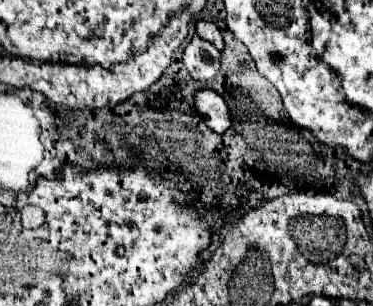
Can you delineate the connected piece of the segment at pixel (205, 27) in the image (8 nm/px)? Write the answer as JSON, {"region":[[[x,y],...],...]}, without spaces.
{"region":[[[198,21],[198,23],[196,23],[196,33],[198,33],[204,41],[210,41],[212,45],[216,45],[218,51],[224,51],[222,35],[220,35],[218,27],[216,27],[212,21]]]}

